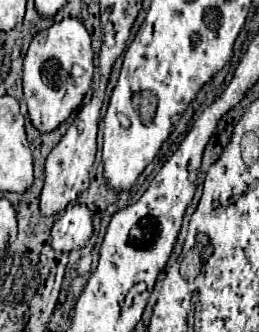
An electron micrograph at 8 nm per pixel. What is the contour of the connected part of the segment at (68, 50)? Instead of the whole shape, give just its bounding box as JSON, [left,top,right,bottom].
[24,18,94,132]

